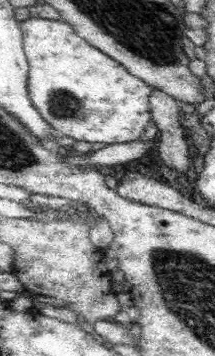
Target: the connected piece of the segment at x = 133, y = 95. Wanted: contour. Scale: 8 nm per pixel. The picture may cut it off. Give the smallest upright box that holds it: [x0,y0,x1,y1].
[20,17,153,145]

